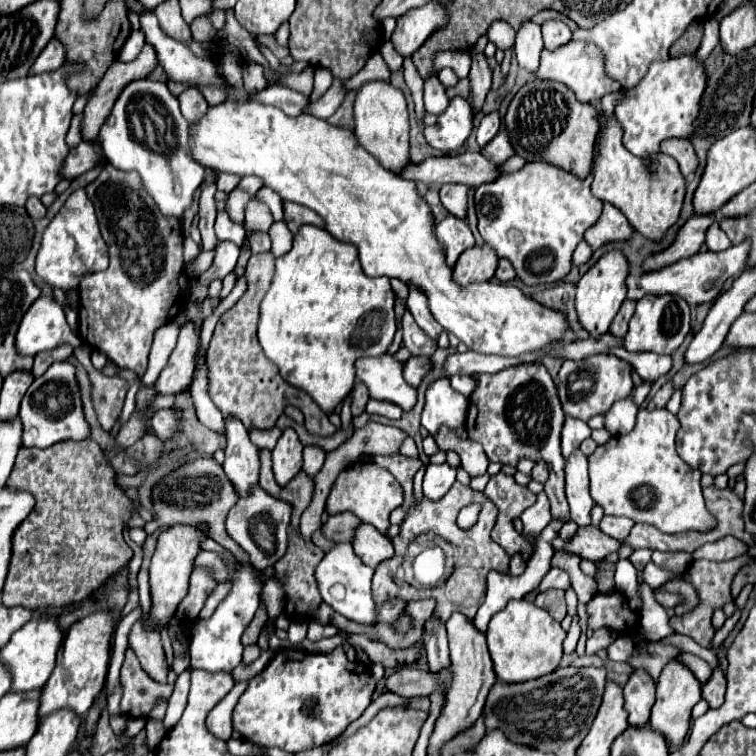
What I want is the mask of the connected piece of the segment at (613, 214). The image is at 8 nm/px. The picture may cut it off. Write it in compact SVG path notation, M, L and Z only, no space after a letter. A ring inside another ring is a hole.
M604 203L600 219L596 221L594 227L590 227L584 233L584 239L592 249L598 249L608 241L622 241L628 239L630 235L632 235L632 225L626 221L626 215L618 211L614 205Z

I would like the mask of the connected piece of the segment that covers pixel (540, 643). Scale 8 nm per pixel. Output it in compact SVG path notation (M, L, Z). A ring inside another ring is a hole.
M512 599L506 603L506 609L498 611L490 619L486 637L496 675L506 683L520 683L538 679L558 667L562 659L562 641L566 637L566 631L546 609L524 599Z

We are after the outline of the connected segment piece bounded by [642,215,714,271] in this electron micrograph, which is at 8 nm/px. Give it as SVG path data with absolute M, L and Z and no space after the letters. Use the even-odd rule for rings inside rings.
M692 215L678 231L674 243L656 253L656 255L650 255L646 257L646 261L642 263L642 271L652 271L652 269L662 269L666 265L672 265L680 259L686 259L686 257L692 257L700 251L702 243L704 243L704 235L706 235L706 229L712 225L714 221L714 215Z

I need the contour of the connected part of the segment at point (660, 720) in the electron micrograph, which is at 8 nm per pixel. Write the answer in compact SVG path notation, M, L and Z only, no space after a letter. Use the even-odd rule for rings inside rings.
M670 661L656 685L656 703L652 707L652 717L650 717L650 727L658 733L664 735L668 745L680 747L684 745L684 739L690 731L690 719L692 719L692 707L702 699L702 685L700 681L692 675L690 669L686 669L678 661Z

